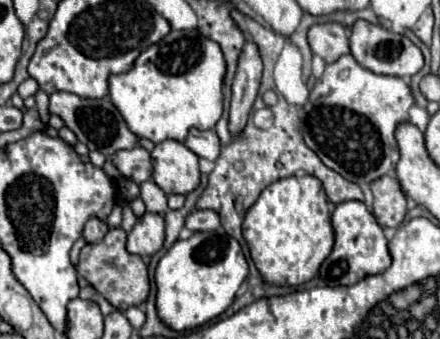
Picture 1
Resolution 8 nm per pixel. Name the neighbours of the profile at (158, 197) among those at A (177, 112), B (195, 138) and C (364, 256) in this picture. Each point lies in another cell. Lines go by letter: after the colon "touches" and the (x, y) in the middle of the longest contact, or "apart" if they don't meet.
A: apart
B: apart
C: apart

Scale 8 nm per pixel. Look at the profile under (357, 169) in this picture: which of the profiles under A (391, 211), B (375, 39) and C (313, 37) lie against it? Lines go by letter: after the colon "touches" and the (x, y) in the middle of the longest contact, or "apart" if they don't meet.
A: touches (379, 178)
B: touches (373, 71)
C: touches (337, 59)

